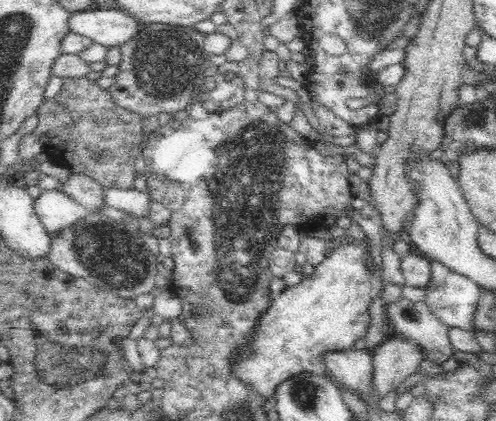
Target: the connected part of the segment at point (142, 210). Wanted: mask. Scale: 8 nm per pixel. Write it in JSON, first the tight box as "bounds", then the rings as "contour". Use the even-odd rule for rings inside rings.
{"bounds":[103,188,152,218],"contour":[[[103,188],[104,203],[116,210],[129,212],[136,218],[147,217],[151,210],[152,198],[146,192],[134,188]]]}

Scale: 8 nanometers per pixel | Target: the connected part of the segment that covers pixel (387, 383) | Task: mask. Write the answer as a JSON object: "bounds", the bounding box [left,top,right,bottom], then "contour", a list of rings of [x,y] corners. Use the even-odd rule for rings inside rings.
{"bounds":[371,336,427,399],"contour":[[[393,336],[373,349],[371,357],[373,364],[373,392],[375,392],[377,398],[382,399],[388,392],[398,388],[400,383],[406,380],[410,374],[415,373],[418,370],[419,364],[427,358],[427,354],[422,347],[414,345],[414,342]]]}

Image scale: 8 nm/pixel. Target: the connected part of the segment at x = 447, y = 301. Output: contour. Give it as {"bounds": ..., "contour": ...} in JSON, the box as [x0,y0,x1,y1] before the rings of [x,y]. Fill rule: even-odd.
{"bounds":[424,261,480,331],"contour":[[[431,261],[431,278],[425,288],[424,302],[449,329],[456,327],[466,331],[473,330],[474,314],[480,294],[480,287],[474,281],[454,272],[440,262]]]}

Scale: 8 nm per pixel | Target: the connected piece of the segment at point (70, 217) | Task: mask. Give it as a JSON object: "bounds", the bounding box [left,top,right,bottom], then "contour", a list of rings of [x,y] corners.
{"bounds":[34,189,89,235],"contour":[[[42,189],[40,196],[34,199],[34,209],[50,235],[74,226],[78,220],[84,220],[89,213],[62,190]]]}

